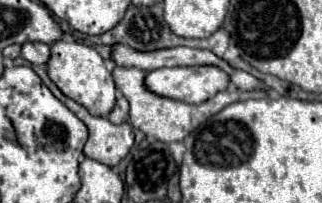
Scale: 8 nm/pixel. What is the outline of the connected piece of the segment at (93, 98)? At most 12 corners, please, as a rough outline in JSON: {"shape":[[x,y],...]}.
{"shape":[[77,41],[51,45],[49,79],[91,115],[115,107],[103,57]]}

